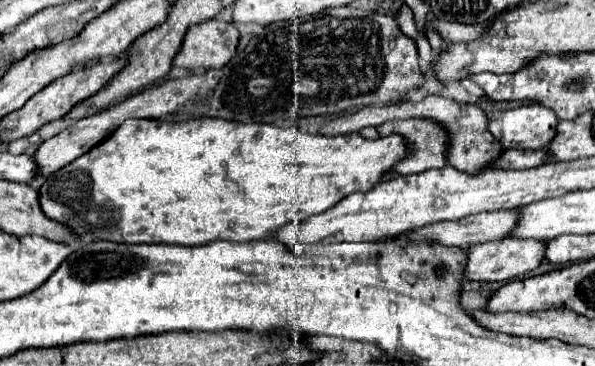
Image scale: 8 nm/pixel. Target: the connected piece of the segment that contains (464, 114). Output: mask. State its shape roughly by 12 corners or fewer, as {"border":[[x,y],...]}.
{"border":[[443,96],[381,106],[381,124],[433,118],[449,164],[477,176],[505,148],[477,104]]}

